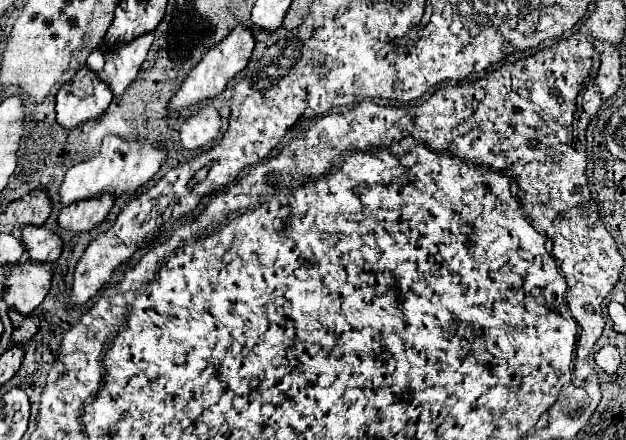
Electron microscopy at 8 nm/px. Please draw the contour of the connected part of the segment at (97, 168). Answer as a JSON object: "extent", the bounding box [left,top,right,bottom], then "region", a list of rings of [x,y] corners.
{"extent":[59,135,165,207],"region":[[[107,135],[103,139],[103,147],[101,147],[99,155],[95,155],[89,161],[81,161],[67,171],[65,181],[59,189],[61,205],[67,207],[69,203],[77,203],[81,199],[91,199],[91,197],[103,195],[103,193],[109,193],[115,199],[123,193],[133,193],[159,171],[163,161],[165,161],[165,153],[155,143],[123,141],[117,135]]]}

